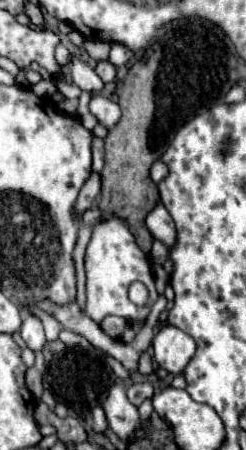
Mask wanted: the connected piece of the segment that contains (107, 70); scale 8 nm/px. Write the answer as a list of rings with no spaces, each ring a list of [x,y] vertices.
[[[99,61],[97,67],[95,67],[95,73],[97,73],[105,83],[109,83],[109,81],[115,79],[115,75],[117,75],[117,67],[111,65],[109,61]]]

